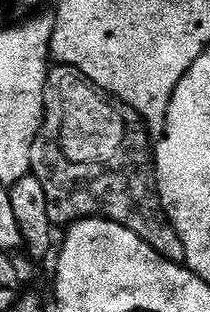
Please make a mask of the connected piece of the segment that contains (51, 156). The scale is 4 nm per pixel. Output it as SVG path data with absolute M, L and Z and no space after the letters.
M68 65L49 68L44 84L44 122L32 148L32 173L46 193L46 207L53 226L67 227L83 217L104 217L134 231L134 235L154 247L167 261L185 264L182 239L178 239L175 227L164 214L160 193L156 190L154 141L148 126L131 107L95 88Z

